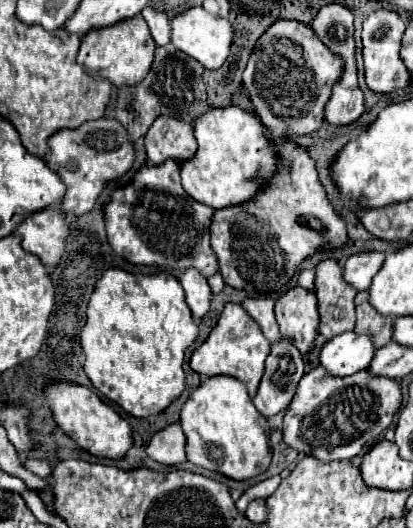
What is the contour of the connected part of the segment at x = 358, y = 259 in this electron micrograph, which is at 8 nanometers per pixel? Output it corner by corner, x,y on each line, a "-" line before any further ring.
360,251
348,257
344,265
344,279
354,285
358,291
366,291
370,287
372,277
380,271
386,255
380,251

